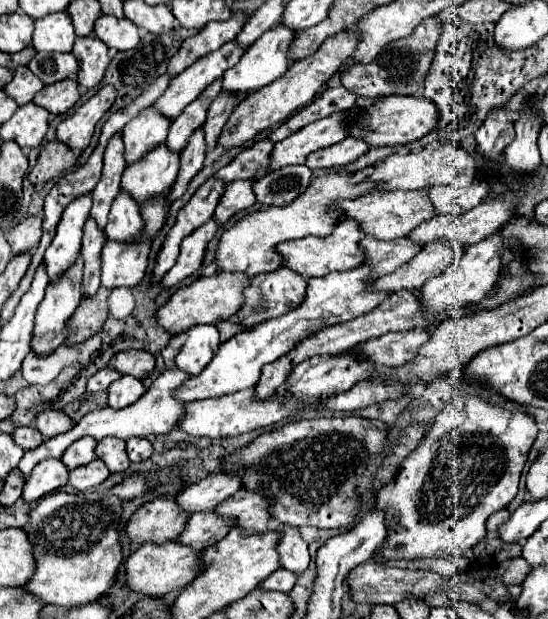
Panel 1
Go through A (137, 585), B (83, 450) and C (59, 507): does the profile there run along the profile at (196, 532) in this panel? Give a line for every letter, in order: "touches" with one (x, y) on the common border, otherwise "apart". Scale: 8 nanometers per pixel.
A: touches (187, 546)
B: apart
C: apart

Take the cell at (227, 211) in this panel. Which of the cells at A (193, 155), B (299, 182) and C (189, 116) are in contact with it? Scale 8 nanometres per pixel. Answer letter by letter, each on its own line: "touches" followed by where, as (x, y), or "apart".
A: apart
B: touches (253, 191)
C: apart

